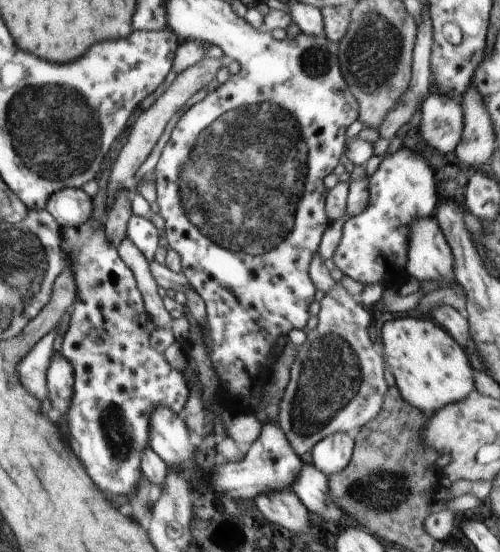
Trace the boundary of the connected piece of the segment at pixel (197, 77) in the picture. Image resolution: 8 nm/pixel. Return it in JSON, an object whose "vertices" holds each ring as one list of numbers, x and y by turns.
{"vertices":[[205,56,195,65,187,69,182,69,181,73,177,73,175,80,169,85,168,89,137,117,137,121,133,123,131,132,128,133,127,143,122,147,110,169,108,207,119,190,129,188,135,183,135,173,139,171,139,167,141,167,145,159,149,157,151,150,155,147,157,141,159,141,159,137,163,135,163,131,165,131,169,119,171,119,181,107,185,107,185,103,187,103,197,91,201,91,205,85,207,86,210,81,213,81,216,73,225,64,227,64,225,57,223,59,211,59]]}

